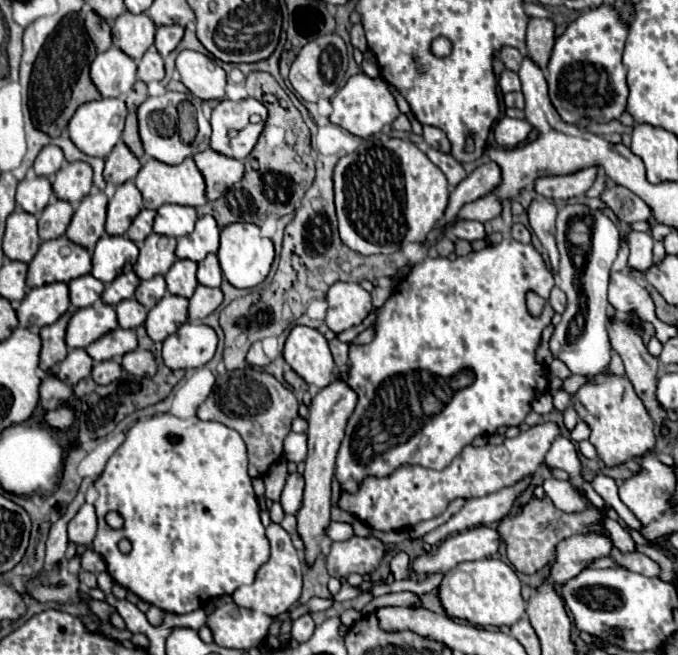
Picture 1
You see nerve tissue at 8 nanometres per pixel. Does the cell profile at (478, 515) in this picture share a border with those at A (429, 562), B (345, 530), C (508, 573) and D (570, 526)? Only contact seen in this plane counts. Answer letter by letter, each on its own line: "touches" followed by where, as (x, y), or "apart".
A: touches (467, 529)
B: apart
C: apart
D: touches (504, 517)

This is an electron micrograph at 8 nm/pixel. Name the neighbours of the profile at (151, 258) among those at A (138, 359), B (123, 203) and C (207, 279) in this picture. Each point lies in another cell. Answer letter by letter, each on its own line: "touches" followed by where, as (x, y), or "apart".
A: apart
B: apart
C: apart

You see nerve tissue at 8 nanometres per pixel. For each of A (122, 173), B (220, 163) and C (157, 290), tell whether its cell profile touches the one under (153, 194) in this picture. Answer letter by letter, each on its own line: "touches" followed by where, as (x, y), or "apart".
A: touches (138, 171)
B: touches (202, 177)
C: apart

